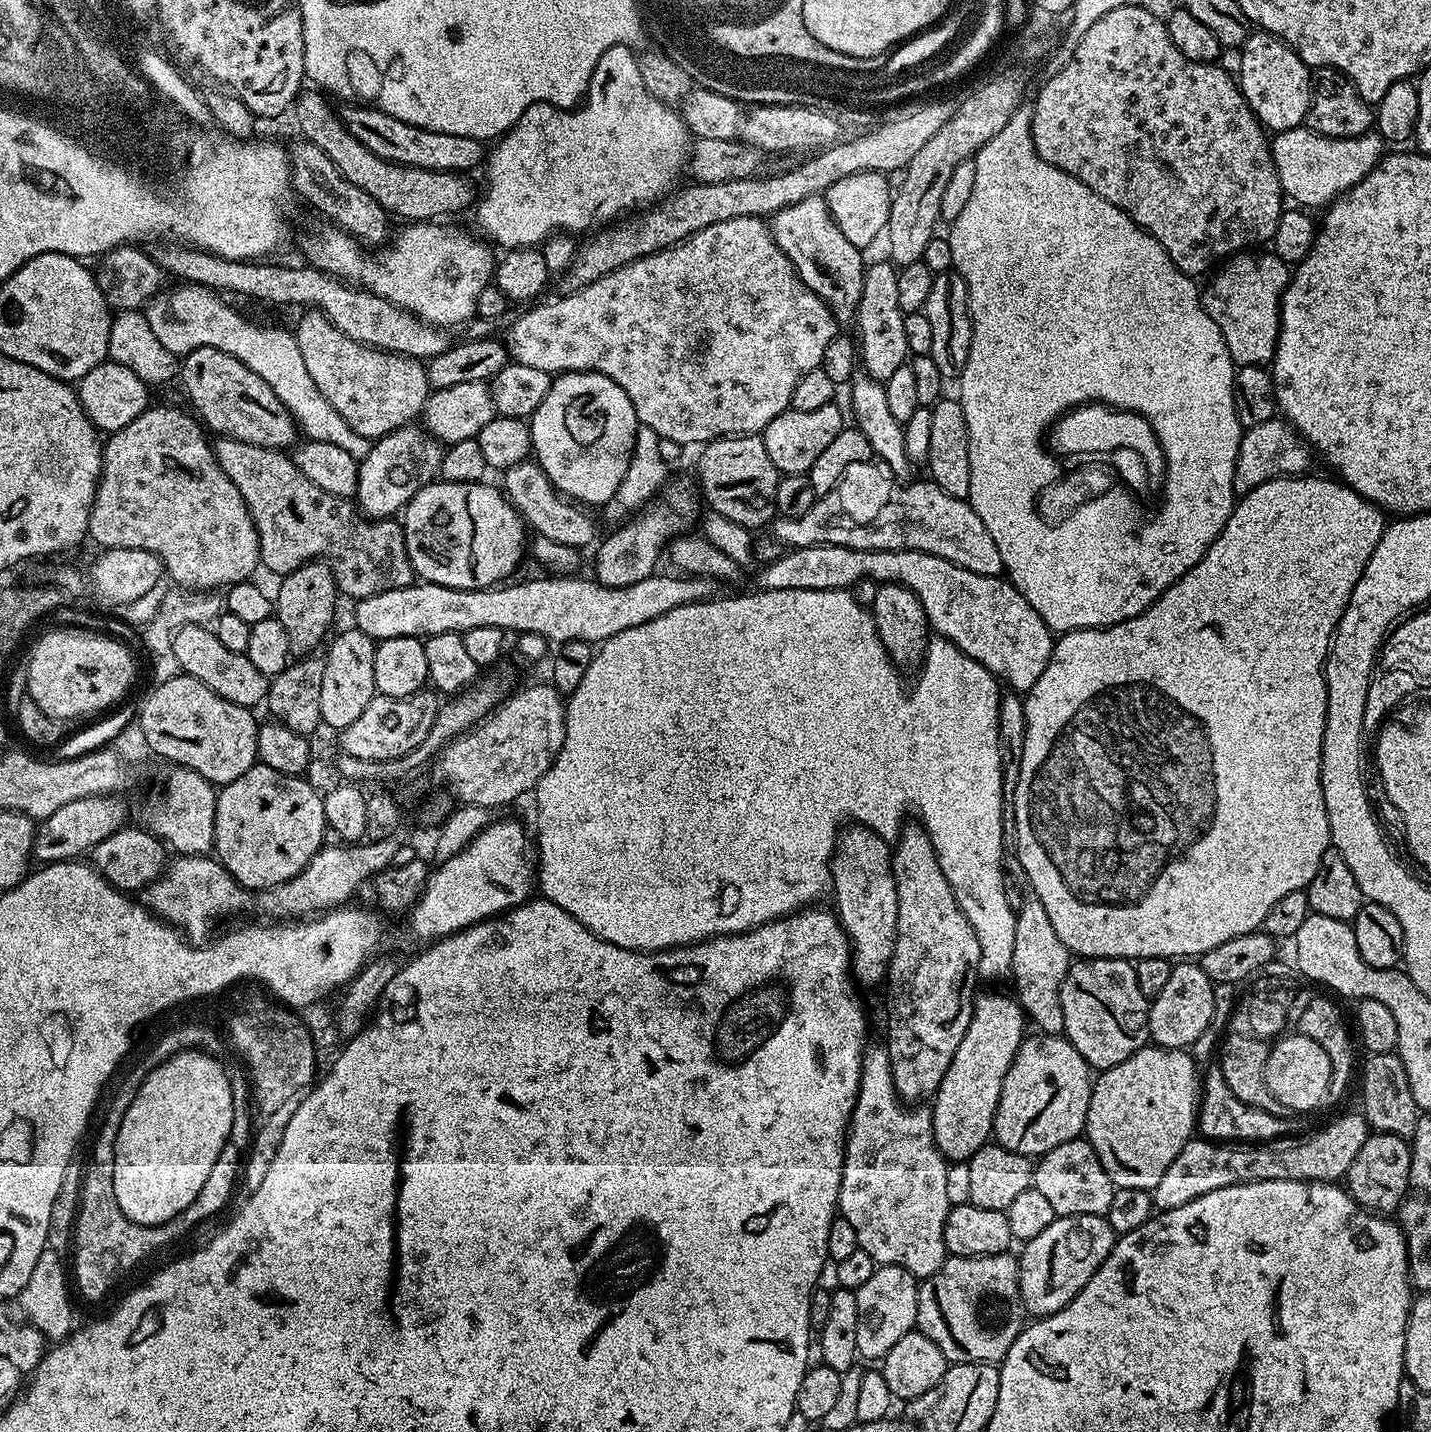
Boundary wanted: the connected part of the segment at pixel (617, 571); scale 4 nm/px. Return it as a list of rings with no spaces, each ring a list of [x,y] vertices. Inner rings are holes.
[[[682,488],[663,493],[652,503],[641,507],[624,526],[610,535],[598,548],[594,560],[594,578],[597,583],[621,588],[633,585],[655,573],[654,566],[668,543],[687,533],[696,516],[691,496]]]

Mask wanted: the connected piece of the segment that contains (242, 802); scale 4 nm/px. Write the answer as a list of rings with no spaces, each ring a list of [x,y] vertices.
[[[258,762],[241,778],[219,789],[214,810],[214,856],[243,888],[263,890],[278,886],[294,878],[306,867],[310,858],[325,847],[328,823],[324,817],[323,795],[306,781],[305,777],[282,774]]]

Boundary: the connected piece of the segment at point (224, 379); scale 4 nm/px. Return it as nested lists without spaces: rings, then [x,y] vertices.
[[[196,348],[183,357],[178,380],[184,383],[185,394],[196,407],[195,415],[209,429],[212,427],[217,437],[229,436],[238,442],[277,450],[291,449],[291,444],[297,443],[295,418],[286,406],[282,406],[278,394],[274,394],[250,366],[238,362],[238,358],[217,348]]]

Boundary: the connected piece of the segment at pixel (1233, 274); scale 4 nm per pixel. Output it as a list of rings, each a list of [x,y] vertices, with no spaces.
[[[1246,250],[1233,253],[1201,295],[1204,309],[1222,332],[1232,363],[1237,367],[1271,363],[1280,333],[1281,298],[1291,280],[1290,266],[1284,260],[1274,252],[1258,253]]]

